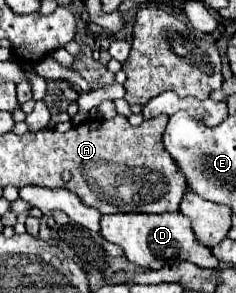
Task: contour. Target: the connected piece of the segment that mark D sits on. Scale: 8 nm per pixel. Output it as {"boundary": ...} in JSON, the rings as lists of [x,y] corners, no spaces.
{"boundary":[[[181,212],[175,214],[109,214],[101,218],[101,236],[113,244],[119,244],[125,252],[125,258],[137,266],[159,270],[165,264],[175,260],[187,260],[199,268],[217,268],[217,260],[211,254],[211,248],[195,240],[191,220]]]}

